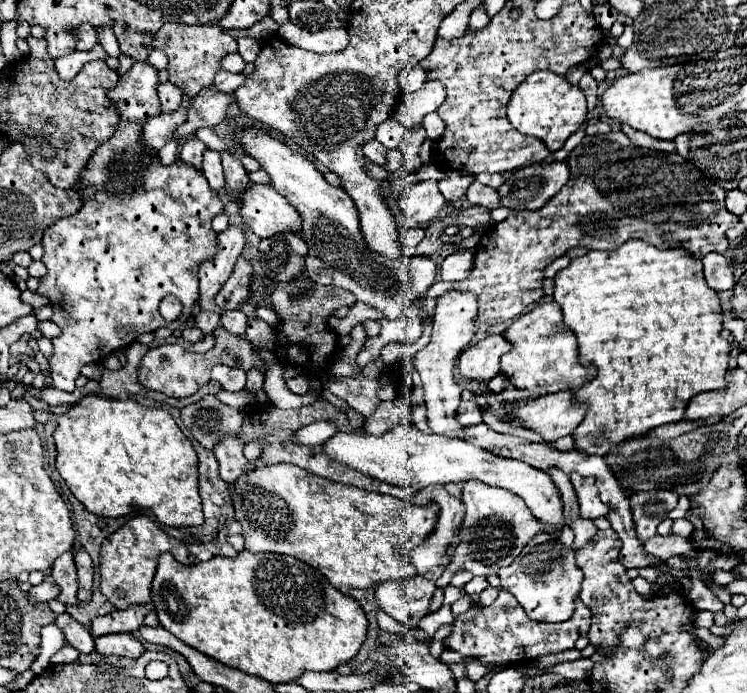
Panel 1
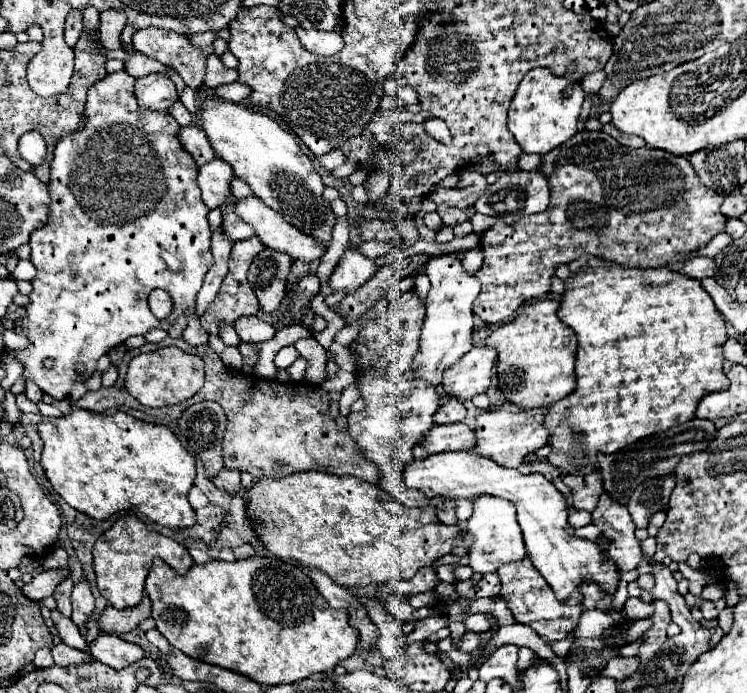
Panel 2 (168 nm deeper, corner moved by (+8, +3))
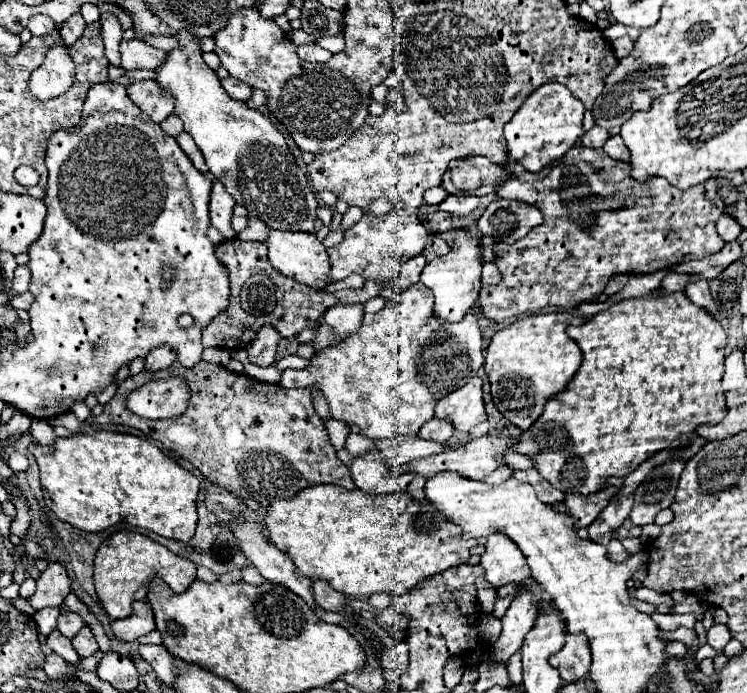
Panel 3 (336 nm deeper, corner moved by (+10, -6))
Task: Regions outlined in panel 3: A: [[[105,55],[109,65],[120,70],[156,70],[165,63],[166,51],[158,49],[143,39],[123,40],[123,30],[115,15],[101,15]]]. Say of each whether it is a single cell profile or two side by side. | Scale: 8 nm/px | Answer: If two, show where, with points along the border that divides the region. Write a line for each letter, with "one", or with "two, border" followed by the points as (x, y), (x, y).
A: two, border (122, 39), (118, 47), (120, 63), (123, 69)

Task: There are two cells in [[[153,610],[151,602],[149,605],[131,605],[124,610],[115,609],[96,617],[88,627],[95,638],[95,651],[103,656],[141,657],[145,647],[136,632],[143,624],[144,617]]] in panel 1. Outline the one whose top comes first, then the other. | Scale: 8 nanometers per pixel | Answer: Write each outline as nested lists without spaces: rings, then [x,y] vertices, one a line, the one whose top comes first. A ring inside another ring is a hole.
[[[149,603],[131,605],[124,610],[115,609],[106,615],[96,617],[90,622],[90,634],[95,637],[113,633],[135,634],[144,622],[144,617],[154,610],[154,605]]]
[[[113,633],[95,637],[95,651],[103,656],[115,655],[137,658],[142,656],[145,647],[136,633]]]

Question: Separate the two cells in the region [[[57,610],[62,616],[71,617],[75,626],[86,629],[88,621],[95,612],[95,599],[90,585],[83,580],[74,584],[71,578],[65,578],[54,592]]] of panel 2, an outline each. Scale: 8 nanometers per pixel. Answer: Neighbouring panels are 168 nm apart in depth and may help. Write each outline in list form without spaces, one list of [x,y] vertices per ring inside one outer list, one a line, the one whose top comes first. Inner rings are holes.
[[[70,577],[65,578],[61,585],[57,586],[57,591],[54,592],[53,598],[55,598],[57,610],[59,610],[62,616],[71,617],[71,594],[74,585]]]
[[[83,580],[77,582],[71,594],[71,619],[75,626],[81,630],[86,629],[88,621],[95,612],[95,599],[90,585]]]

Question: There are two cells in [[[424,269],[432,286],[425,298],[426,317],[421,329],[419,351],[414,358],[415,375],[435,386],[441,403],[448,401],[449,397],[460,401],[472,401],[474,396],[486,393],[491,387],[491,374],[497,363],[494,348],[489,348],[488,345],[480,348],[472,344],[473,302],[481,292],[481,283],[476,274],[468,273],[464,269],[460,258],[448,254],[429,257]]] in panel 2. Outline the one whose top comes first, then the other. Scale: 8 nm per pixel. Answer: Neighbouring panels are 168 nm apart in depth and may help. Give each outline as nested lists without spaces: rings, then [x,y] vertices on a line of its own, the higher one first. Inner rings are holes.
[[[448,254],[429,257],[424,269],[432,286],[425,298],[426,317],[421,329],[419,351],[414,358],[415,375],[435,386],[441,403],[445,403],[449,396],[442,388],[444,371],[473,348],[473,302],[481,292],[481,283],[476,274],[464,269],[460,258]]]
[[[488,345],[481,348],[473,346],[470,352],[464,354],[451,368],[444,371],[442,388],[445,394],[460,401],[472,401],[477,394],[486,393],[491,387],[491,374],[496,363],[497,353],[494,348],[489,348]]]

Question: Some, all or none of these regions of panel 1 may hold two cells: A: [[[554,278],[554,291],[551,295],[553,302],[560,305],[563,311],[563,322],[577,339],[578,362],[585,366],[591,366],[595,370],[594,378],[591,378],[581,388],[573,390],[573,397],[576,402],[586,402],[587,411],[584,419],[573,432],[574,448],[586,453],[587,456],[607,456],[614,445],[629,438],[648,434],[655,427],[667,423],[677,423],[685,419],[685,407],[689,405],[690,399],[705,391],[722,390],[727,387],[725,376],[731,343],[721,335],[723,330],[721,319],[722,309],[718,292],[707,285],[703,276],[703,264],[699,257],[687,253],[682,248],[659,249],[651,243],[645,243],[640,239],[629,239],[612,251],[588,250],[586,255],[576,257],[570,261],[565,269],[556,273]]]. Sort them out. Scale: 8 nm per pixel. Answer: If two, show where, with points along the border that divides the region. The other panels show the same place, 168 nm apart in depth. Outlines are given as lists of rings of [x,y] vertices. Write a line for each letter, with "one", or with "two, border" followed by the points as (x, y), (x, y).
A: one

